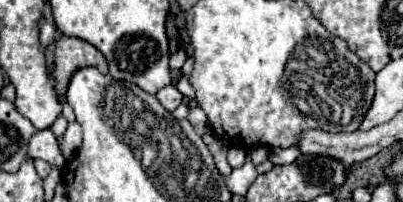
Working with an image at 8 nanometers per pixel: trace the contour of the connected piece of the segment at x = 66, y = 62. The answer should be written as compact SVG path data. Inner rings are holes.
M62 35L56 41L56 61L54 61L54 79L56 79L56 91L60 95L62 101L62 93L66 91L66 81L70 79L70 75L80 69L80 67L100 67L100 71L104 75L108 75L108 63L104 59L104 55L90 45L84 39L78 37L66 37Z

